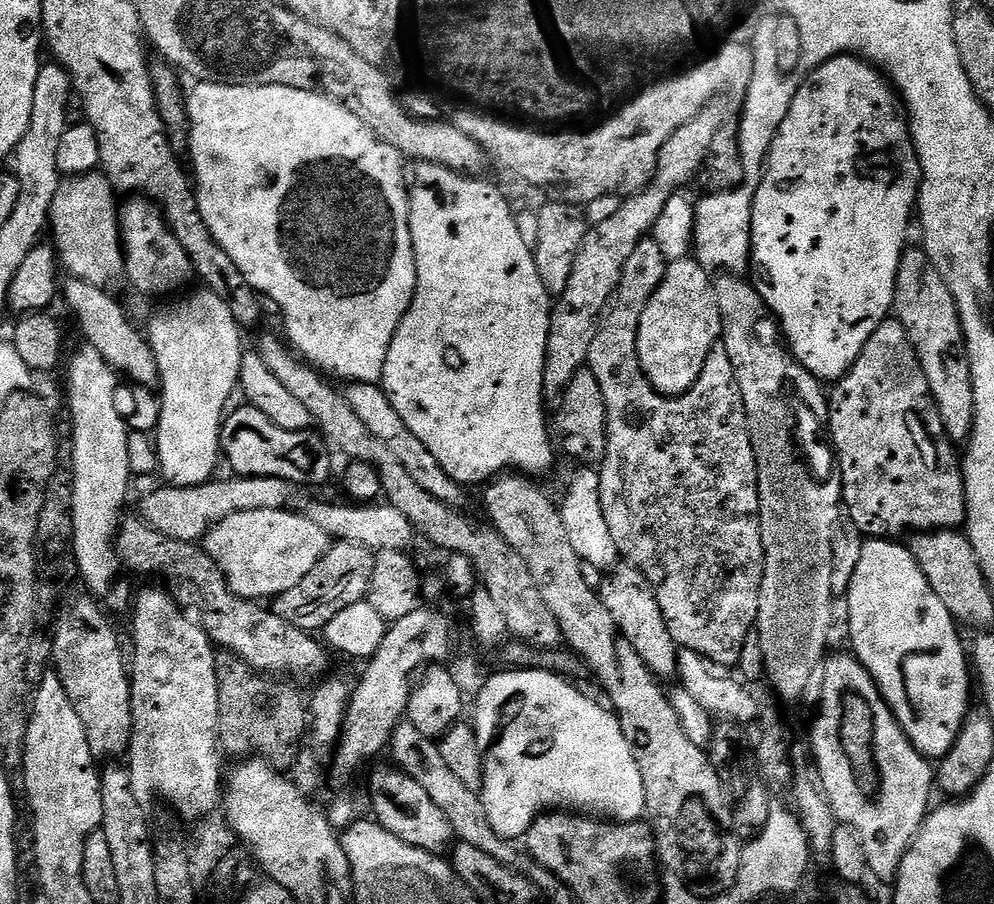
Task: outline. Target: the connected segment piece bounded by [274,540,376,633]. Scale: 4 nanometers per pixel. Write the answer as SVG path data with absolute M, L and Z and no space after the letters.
M348 540L333 543L318 566L314 566L314 570L310 570L310 574L306 574L298 586L290 586L290 590L275 597L274 610L283 620L306 632L322 630L330 618L334 618L334 614L339 614L346 610L346 606L354 606L367 597L375 561L376 553L364 544L352 544Z

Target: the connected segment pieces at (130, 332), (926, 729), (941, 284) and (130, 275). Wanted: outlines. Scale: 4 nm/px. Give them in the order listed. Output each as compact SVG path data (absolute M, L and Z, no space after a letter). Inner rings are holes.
M76 277L68 279L64 294L71 310L78 314L80 328L86 336L85 341L90 343L106 362L117 370L126 372L136 369L140 364L149 361L148 355L152 353L149 341L136 330L135 326L126 316L123 308L106 292L101 285L86 283Z
M892 538L864 540L862 554L846 595L851 651L874 678L910 743L926 758L943 758L954 746L973 707L974 680L970 675L970 656L964 653L957 621L950 610L946 610L942 598L934 594L926 574L922 574L918 562L912 557L911 547L904 545L903 548L900 544L903 543Z
M909 247L900 257L896 279L895 319L906 330L914 346L920 365L924 368L926 382L946 430L953 441L964 442L972 435L976 418L972 363L968 357L968 343L960 321L960 308L950 286L924 252L923 247Z
M136 194L133 195L131 198L125 199L128 200L119 205L118 211L120 214L120 242L124 250L124 268L126 271L126 278L129 279L133 286L137 288L138 291L141 292L144 296L168 296L171 297L173 294L179 293L181 290L179 288L184 288L187 286L188 283L191 282L191 280L194 280L194 273L192 270L192 263L190 262L190 254L188 251L184 249L182 246L182 242L178 242L178 238L174 234L174 230L171 228L171 226L168 225L168 219L164 216L164 210L163 207L157 201L148 199L147 196L143 194Z

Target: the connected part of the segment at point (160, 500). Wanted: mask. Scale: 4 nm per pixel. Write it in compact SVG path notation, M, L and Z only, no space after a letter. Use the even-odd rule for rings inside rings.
M236 476L231 478L232 480L220 479L213 479L207 484L195 484L192 488L156 488L141 502L139 515L154 530L166 534L169 542L181 540L195 544L203 541L213 524L230 518L235 512L287 509L288 499L294 492L293 485L276 476Z

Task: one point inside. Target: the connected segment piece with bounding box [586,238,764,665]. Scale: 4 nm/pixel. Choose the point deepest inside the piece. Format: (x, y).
(679, 486)

